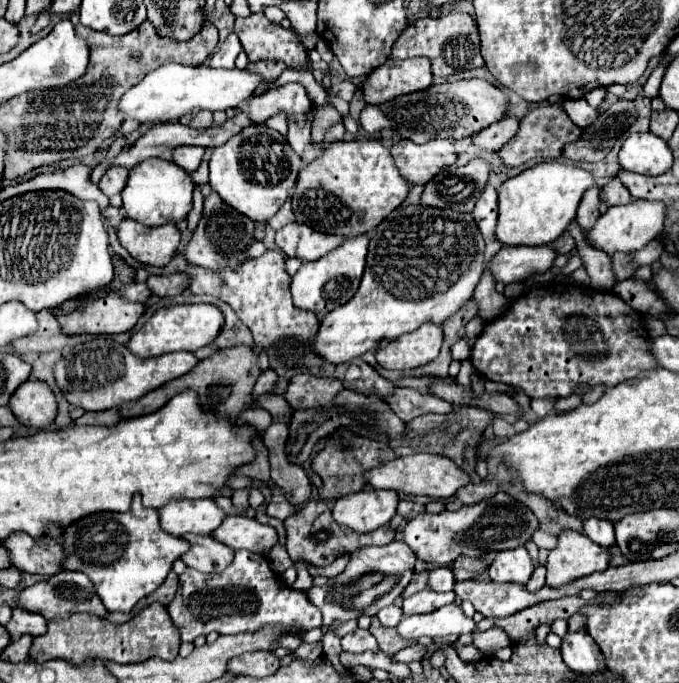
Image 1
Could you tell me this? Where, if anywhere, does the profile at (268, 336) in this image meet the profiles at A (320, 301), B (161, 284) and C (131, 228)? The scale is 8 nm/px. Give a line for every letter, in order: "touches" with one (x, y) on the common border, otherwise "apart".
A: touches (293, 302)
B: touches (175, 272)
C: touches (163, 266)

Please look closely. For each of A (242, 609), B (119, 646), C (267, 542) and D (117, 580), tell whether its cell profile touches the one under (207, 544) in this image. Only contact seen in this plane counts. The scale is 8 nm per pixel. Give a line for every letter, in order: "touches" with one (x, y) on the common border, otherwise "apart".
A: touches (213, 572)
B: apart
C: touches (223, 542)
D: touches (187, 543)

